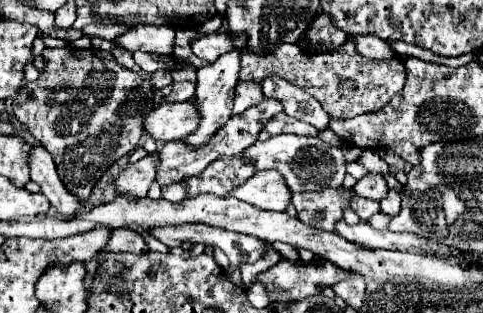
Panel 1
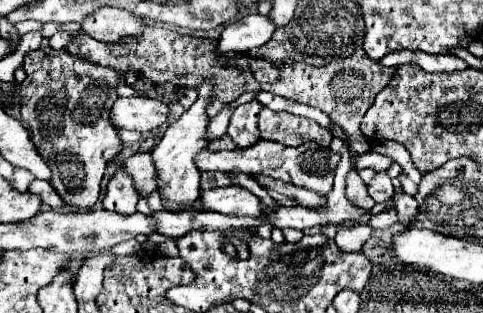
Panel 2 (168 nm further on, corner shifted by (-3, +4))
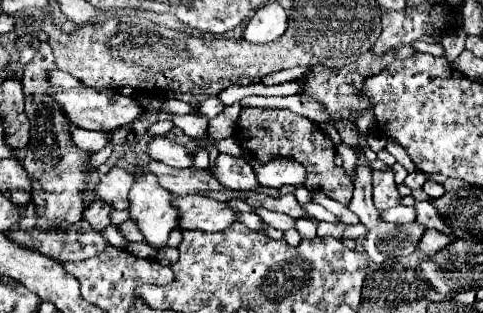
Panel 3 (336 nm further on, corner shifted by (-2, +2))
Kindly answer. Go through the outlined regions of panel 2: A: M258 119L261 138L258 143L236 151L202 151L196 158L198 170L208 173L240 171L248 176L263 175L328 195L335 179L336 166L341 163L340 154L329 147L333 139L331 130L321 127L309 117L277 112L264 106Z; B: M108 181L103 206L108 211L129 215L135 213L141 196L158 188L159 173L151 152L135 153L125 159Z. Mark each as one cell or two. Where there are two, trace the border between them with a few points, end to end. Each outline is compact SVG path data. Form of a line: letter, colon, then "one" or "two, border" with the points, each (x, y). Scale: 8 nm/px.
A: two, border (261, 138), (277, 140), (287, 145), (297, 145), (312, 139), (328, 146)
B: two, border (120, 167), (129, 174), (133, 180), (133, 185), (141, 195)

